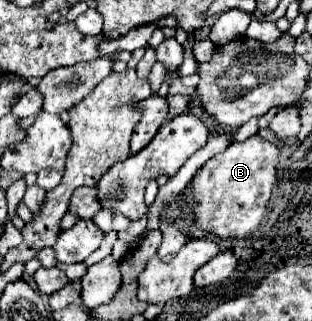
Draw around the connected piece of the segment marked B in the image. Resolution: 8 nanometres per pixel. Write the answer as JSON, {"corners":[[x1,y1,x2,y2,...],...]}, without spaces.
{"corners":[[259,134,245,142,233,142,223,154,207,160,191,180,191,188,195,188,197,206,193,210,197,214,197,226,213,230,219,240,239,240,257,230,267,210,273,184,277,184,277,162,279,150]]}

